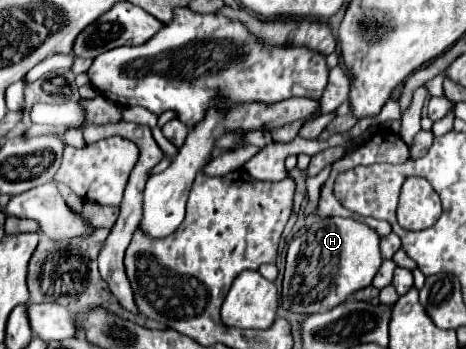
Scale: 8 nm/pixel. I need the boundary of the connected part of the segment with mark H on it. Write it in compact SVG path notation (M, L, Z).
M325 217L311 223L289 243L283 275L281 303L293 313L321 313L343 303L351 293L371 285L381 267L379 235L361 221L345 217Z

